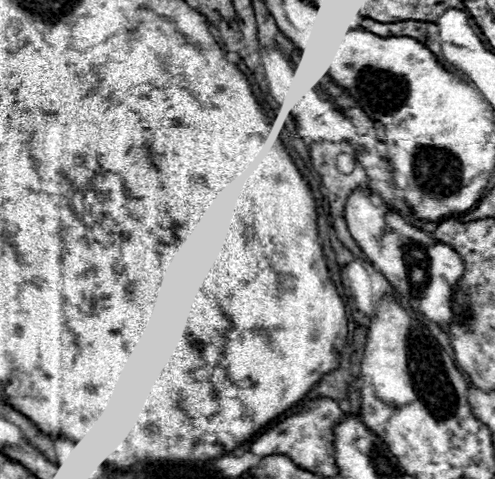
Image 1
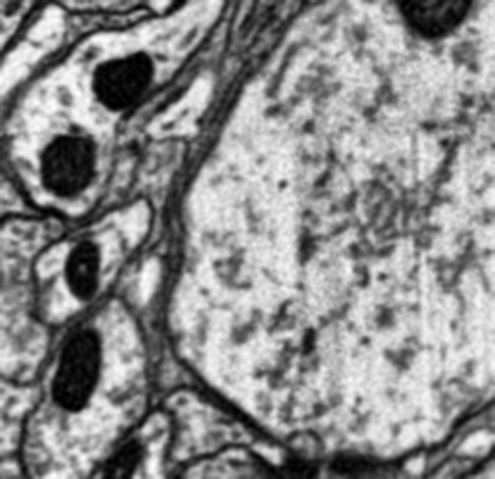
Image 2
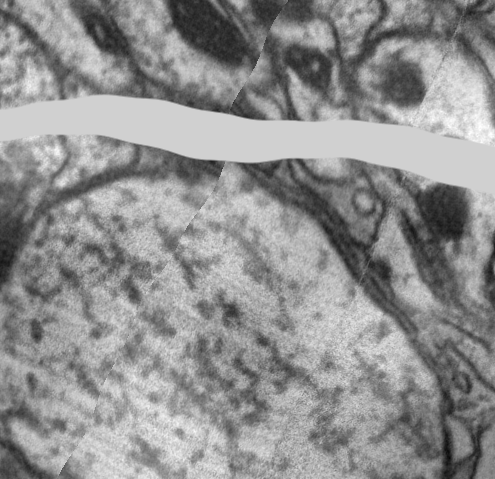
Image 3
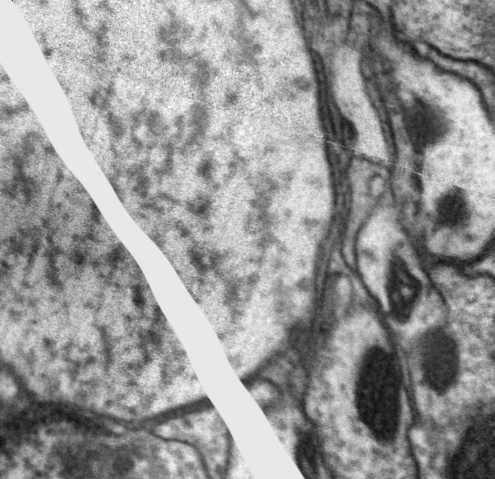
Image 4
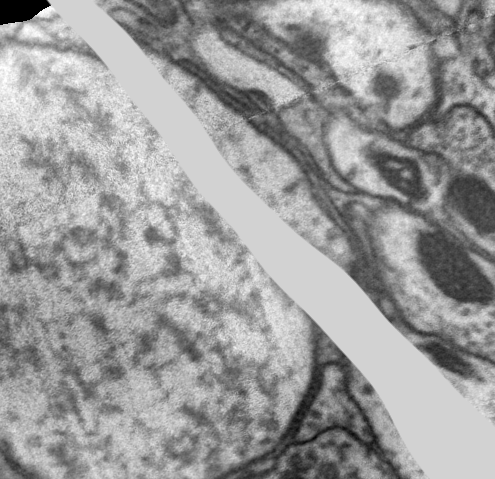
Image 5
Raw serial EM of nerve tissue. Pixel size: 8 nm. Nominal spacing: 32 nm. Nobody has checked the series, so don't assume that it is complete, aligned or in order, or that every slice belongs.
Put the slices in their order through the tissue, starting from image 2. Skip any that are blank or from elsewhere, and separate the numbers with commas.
2, 1, 3, 4, 5

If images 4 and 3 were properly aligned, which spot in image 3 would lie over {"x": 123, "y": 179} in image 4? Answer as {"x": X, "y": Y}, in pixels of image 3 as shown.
{"x": 201, "y": 390}

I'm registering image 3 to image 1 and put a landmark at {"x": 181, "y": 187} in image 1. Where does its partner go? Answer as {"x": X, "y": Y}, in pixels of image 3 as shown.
{"x": 269, "y": 326}

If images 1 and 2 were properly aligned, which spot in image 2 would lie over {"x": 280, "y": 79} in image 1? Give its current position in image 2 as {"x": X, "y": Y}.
{"x": 207, "y": 84}

